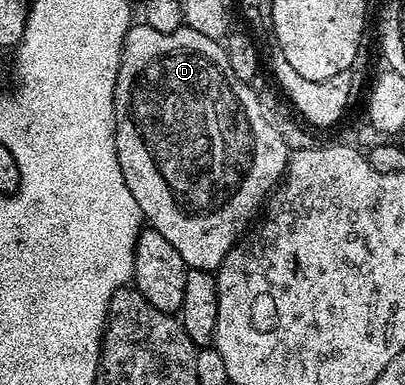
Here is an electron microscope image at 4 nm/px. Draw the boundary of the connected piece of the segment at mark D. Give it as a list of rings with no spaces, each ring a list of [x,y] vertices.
[[[145,22],[131,26],[120,54],[114,104],[118,165],[145,223],[172,242],[187,269],[214,272],[286,175],[291,150],[264,122],[249,83],[232,74],[225,47],[185,26],[171,32],[152,30]]]

